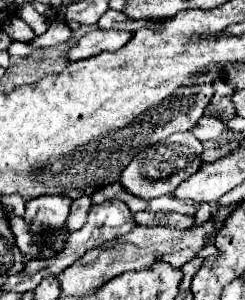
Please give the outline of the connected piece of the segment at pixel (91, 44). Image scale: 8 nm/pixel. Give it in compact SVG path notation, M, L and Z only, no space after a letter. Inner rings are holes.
M92 29L88 31L74 47L68 51L68 61L78 61L86 59L92 55L98 55L102 51L118 51L128 43L132 33L126 31L102 31L102 29Z

